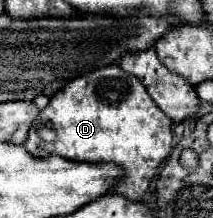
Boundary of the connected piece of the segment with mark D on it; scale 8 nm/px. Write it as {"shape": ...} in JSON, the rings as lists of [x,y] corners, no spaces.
{"shape":[[[103,66],[85,76],[71,80],[65,88],[61,88],[61,92],[51,96],[47,108],[39,112],[37,120],[29,130],[29,136],[25,140],[25,150],[37,158],[47,158],[49,154],[57,154],[75,162],[115,164],[119,170],[125,172],[123,178],[131,190],[113,190],[113,192],[129,200],[141,200],[149,190],[149,182],[155,176],[157,168],[171,152],[171,140],[173,140],[171,124],[173,120],[155,106],[155,102],[151,100],[151,96],[147,94],[145,86],[137,76],[123,72],[119,66]]]}

